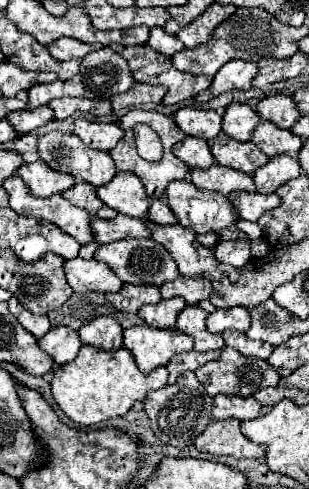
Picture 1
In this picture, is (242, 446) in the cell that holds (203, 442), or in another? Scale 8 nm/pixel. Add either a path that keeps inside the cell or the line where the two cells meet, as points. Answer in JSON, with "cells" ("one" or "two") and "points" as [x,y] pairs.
{"cells":"one","points":[[222,438]]}

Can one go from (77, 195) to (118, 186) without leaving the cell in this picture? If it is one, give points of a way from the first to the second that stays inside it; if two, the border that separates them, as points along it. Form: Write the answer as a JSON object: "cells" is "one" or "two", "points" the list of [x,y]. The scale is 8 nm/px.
{"cells":"two","points":[[96,188],[97,197],[107,207],[115,209],[118,214]]}

